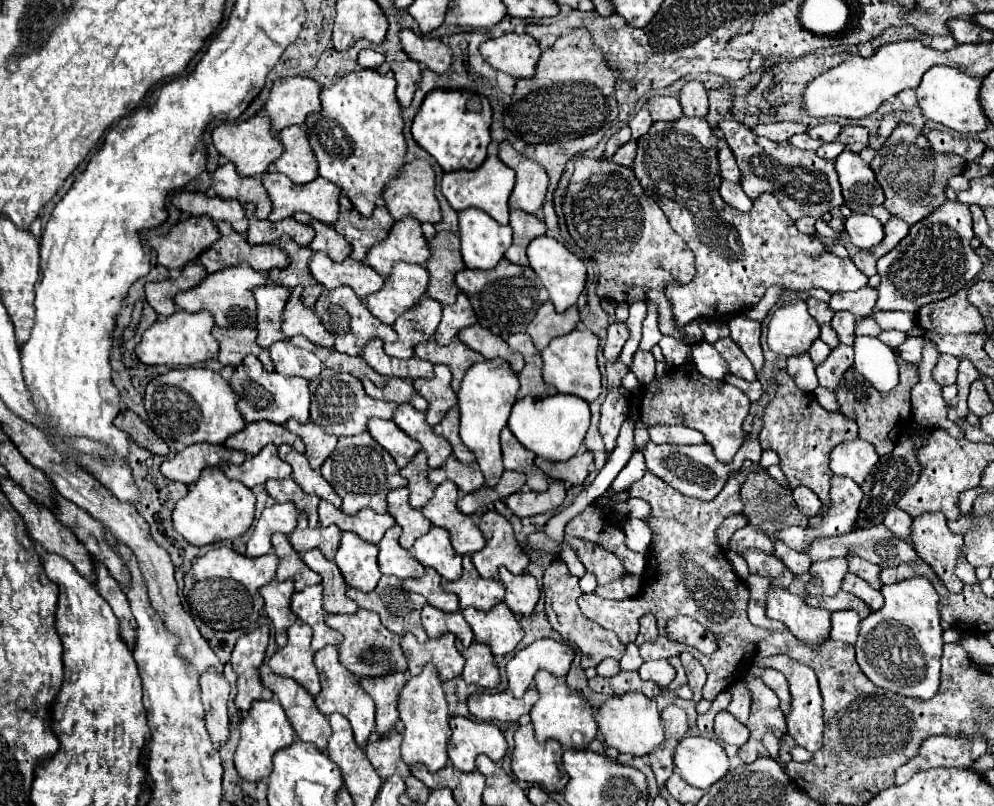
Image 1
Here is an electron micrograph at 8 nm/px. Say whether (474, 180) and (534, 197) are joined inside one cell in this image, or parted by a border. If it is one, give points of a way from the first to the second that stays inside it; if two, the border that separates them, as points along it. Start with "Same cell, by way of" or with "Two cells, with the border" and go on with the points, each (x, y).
Two cells, with the border (498, 155), (500, 160), (515, 172), (515, 186), (510, 194), (508, 204), (511, 211)

